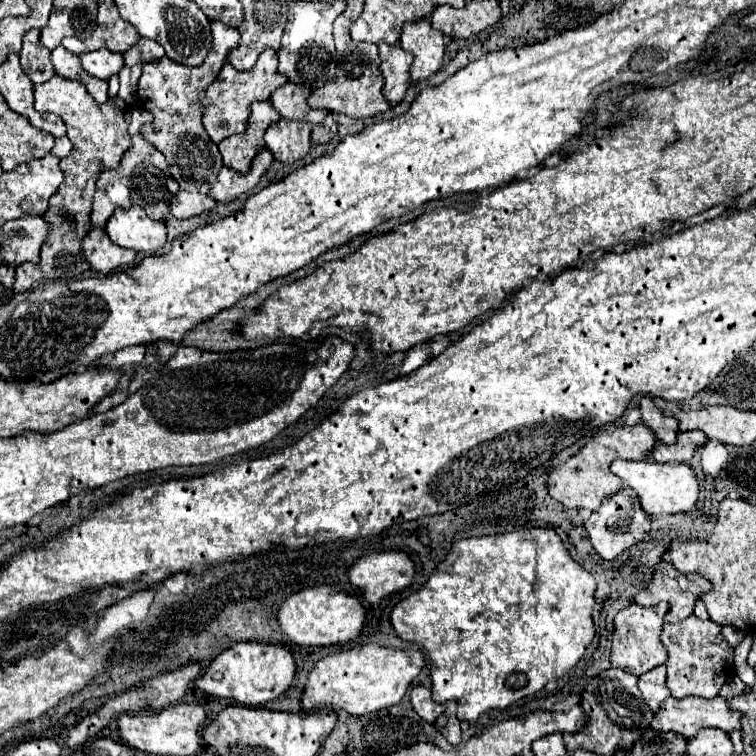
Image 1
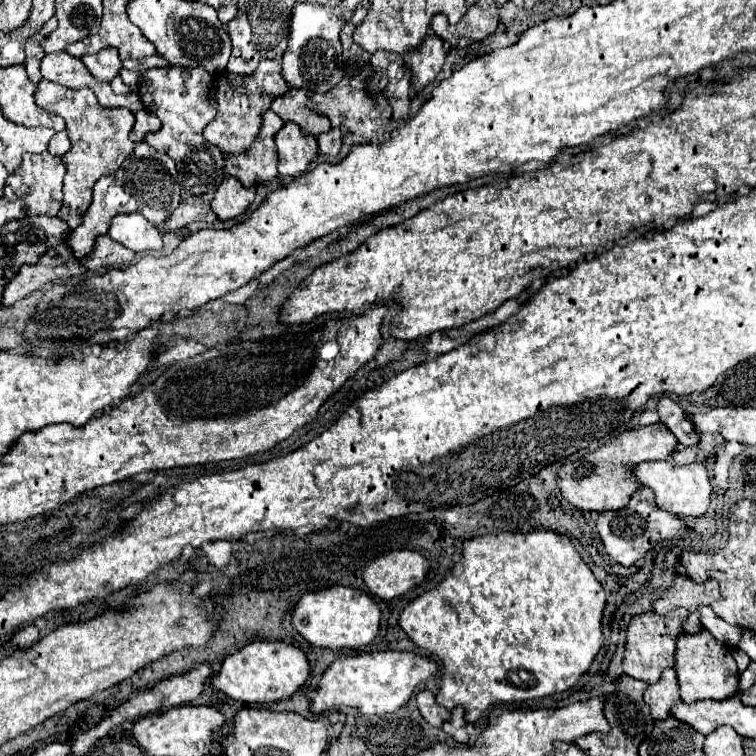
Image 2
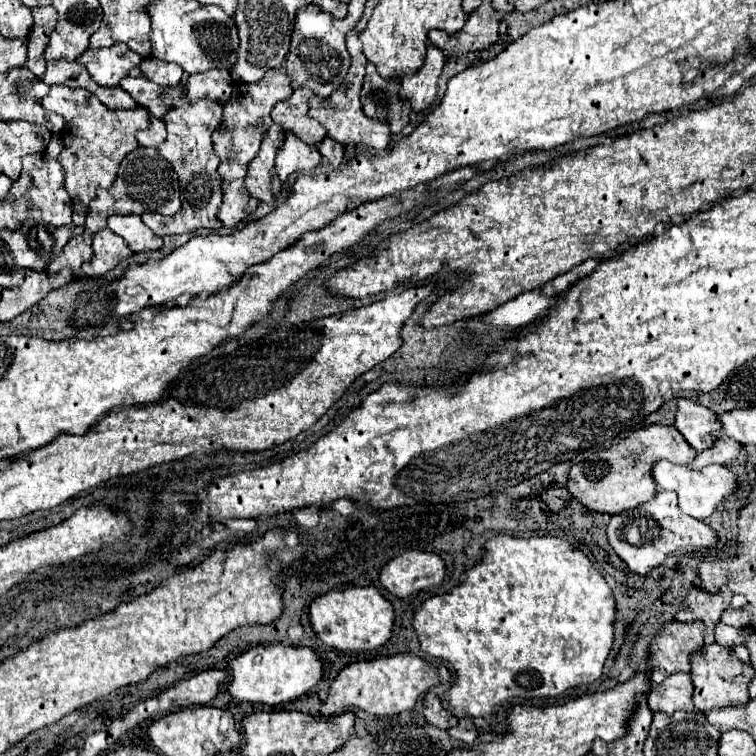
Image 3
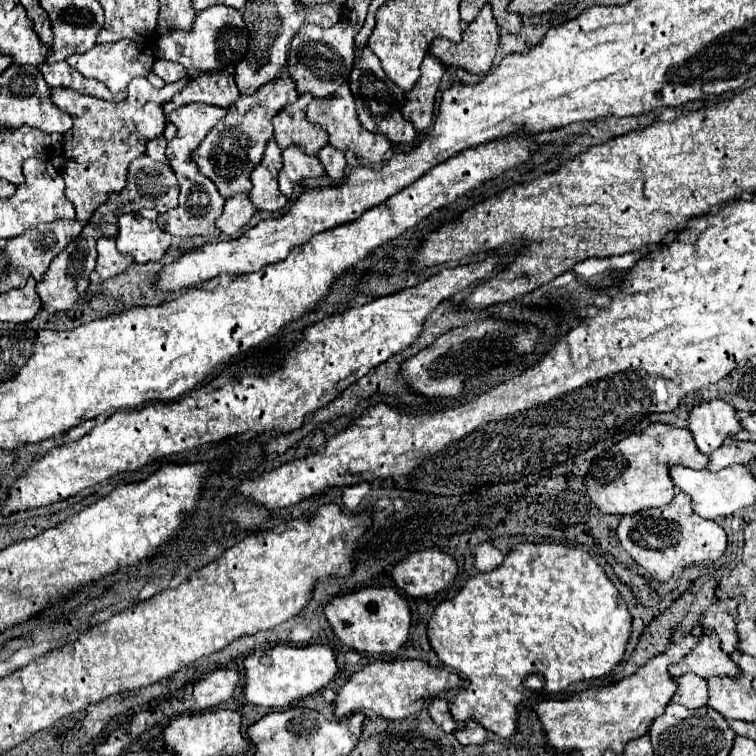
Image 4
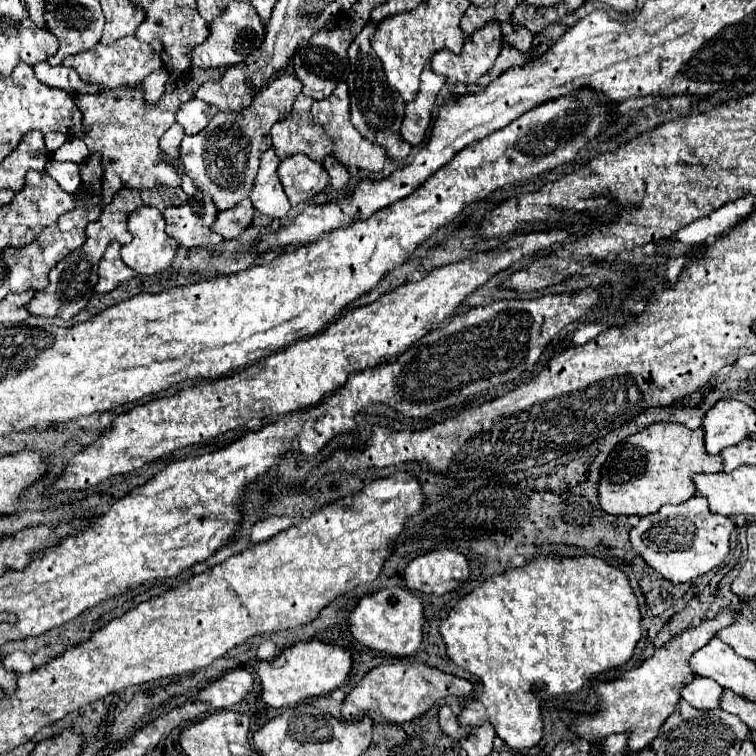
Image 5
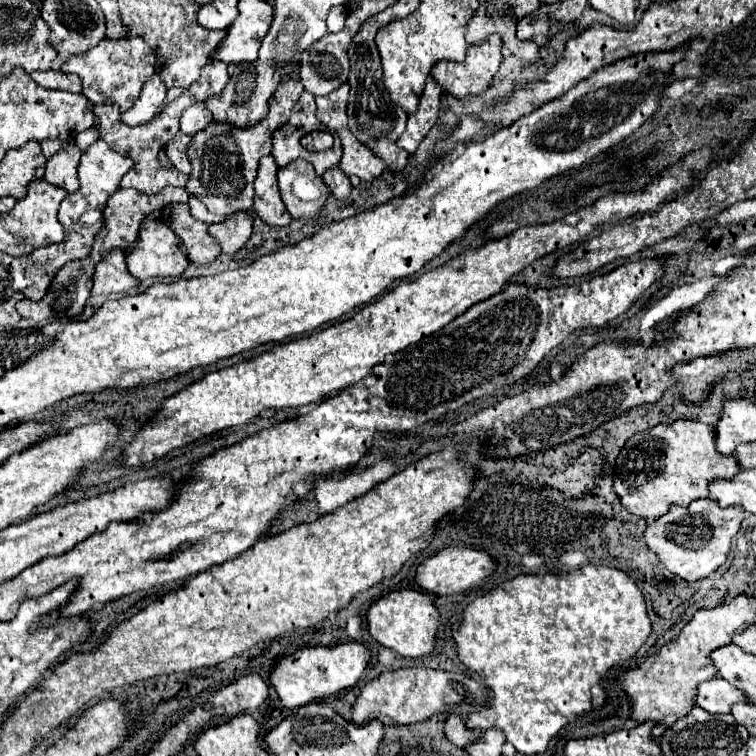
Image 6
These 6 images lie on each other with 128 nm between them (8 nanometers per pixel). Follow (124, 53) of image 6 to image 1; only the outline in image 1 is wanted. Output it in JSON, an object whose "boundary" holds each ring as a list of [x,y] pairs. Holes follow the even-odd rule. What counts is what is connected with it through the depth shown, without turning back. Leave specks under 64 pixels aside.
{"boundary":[[[96,50],[96,52],[88,52],[88,54],[80,54],[82,60],[82,68],[102,80],[108,80],[112,74],[120,72],[120,68],[124,66],[124,60],[120,54],[112,54],[108,50]]]}

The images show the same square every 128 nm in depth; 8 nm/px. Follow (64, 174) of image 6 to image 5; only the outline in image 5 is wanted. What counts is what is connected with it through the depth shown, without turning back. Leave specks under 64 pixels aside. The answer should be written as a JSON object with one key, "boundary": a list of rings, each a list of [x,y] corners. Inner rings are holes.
{"boundary":[[[50,160],[46,164],[46,172],[56,180],[60,182],[60,186],[74,194],[76,188],[80,188],[82,180],[80,180],[80,166],[78,164],[72,164],[72,162],[56,162],[56,160]]]}

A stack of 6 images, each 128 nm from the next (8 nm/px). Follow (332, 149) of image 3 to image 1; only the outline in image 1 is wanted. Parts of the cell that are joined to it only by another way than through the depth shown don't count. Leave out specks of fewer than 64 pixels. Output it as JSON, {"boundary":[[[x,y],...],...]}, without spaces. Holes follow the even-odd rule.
{"boundary":[[[330,114],[326,116],[326,120],[322,124],[312,126],[312,142],[316,142],[316,144],[328,144],[334,136],[336,136],[336,122]]]}

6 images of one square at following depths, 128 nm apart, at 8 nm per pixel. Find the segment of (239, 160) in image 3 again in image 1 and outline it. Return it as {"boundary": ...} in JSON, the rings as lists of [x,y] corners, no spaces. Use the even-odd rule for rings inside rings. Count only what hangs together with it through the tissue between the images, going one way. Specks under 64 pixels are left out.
{"boundary":[[[266,48],[250,70],[240,72],[228,62],[222,66],[216,80],[206,88],[206,96],[202,100],[202,124],[214,142],[220,142],[232,134],[242,134],[246,130],[250,104],[254,100],[268,100],[272,90],[276,90],[288,82],[286,76],[280,76],[276,66],[278,66],[276,50],[272,50],[272,48]]]}

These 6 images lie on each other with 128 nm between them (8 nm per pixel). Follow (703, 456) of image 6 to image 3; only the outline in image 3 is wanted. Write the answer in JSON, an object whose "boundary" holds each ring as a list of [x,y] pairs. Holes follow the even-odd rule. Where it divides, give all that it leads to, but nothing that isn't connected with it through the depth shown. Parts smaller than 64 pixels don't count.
{"boundary":[[[650,424],[632,432],[628,438],[620,440],[618,444],[600,450],[584,462],[578,462],[568,472],[568,492],[572,498],[580,500],[592,512],[606,512],[618,514],[630,508],[644,504],[646,500],[656,496],[656,484],[650,474],[650,468],[656,460],[670,460],[672,464],[688,464],[696,452],[690,444],[680,436],[674,426]]]}

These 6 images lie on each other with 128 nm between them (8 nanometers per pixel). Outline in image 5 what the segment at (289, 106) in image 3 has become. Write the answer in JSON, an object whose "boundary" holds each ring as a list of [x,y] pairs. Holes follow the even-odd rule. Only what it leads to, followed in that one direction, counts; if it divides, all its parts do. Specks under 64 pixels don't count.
{"boundary":[[[300,94],[292,104],[292,112],[274,124],[272,146],[280,160],[294,154],[306,154],[316,162],[324,162],[324,158],[332,154],[330,136],[312,122],[312,102],[312,98]]]}

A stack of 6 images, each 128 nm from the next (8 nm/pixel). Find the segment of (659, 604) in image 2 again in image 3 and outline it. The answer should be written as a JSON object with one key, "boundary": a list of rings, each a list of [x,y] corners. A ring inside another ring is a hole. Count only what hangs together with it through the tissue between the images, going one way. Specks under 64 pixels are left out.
{"boundary":[[[692,588],[684,600],[684,606],[676,612],[676,620],[680,622],[692,622],[702,620],[706,626],[704,640],[706,644],[714,642],[714,622],[720,620],[720,614],[724,612],[726,602],[720,594],[708,594],[700,588]]]}

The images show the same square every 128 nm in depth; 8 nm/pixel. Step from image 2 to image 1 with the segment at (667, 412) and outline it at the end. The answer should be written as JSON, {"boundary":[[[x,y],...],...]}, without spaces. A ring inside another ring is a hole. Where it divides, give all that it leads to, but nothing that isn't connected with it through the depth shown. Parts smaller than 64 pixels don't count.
{"boundary":[[[648,396],[640,398],[640,420],[656,434],[656,438],[660,442],[666,444],[674,444],[676,442],[676,434],[678,434],[678,420],[674,416],[666,416],[660,408],[656,408],[652,404],[652,400]]]}

